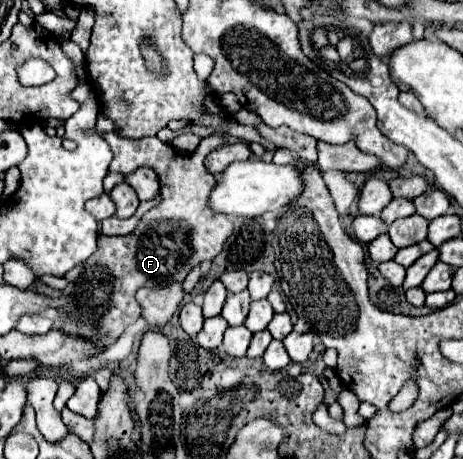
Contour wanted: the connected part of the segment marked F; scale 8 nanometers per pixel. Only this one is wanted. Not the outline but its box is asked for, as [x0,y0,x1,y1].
[59,133,233,341]

